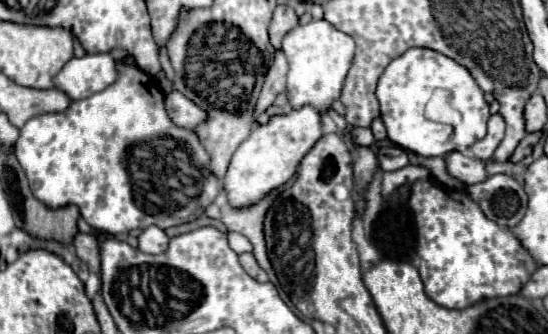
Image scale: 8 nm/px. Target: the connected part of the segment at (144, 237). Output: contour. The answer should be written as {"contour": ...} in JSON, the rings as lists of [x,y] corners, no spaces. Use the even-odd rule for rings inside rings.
{"contour":[[[149,226],[139,234],[139,250],[145,254],[161,254],[167,250],[169,238],[159,226]]]}

